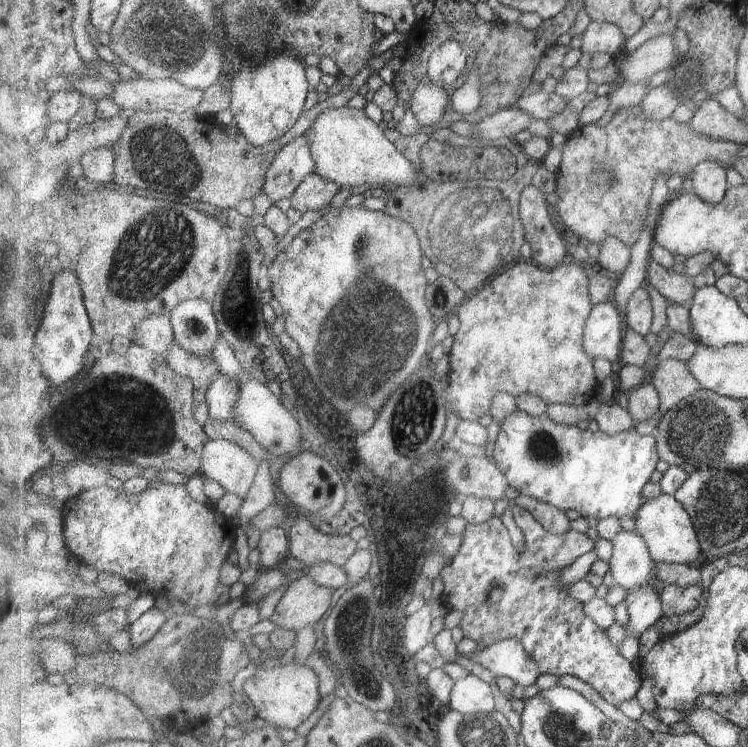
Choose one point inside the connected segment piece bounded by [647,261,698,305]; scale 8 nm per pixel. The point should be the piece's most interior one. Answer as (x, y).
(679, 288)

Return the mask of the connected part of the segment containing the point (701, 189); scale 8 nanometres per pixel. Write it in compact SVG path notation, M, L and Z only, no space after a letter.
M705 161L697 165L691 179L692 192L705 202L713 204L721 202L731 187L726 166L717 161Z

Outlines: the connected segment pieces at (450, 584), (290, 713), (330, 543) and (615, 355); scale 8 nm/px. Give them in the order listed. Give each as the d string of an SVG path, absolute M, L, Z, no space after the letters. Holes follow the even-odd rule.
M515 505L514 519L521 532L525 534L525 550L521 552L512 542L509 527L502 521L502 517L494 516L481 524L468 523L459 552L452 558L449 564L443 566L437 577L444 585L442 600L449 602L452 610L463 612L458 627L463 630L463 635L477 642L481 646L493 646L496 642L505 639L520 640L525 650L535 658L543 674L553 676L565 676L569 674L590 684L601 697L615 707L621 706L627 700L633 700L641 688L641 676L633 668L633 662L629 662L625 656L621 656L621 650L617 644L611 642L609 634L601 630L600 626L588 612L585 604L578 599L569 596L570 585L562 585L558 582L561 571L569 566L583 554L594 550L594 542L586 533L573 529L565 534L549 532L541 526L540 522L525 508ZM504 586L502 600L498 604L491 604L491 590Z
M288 663L275 668L258 669L243 684L244 693L253 704L258 722L271 723L285 729L299 728L321 704L320 675L307 665Z
M307 519L293 521L287 532L289 556L302 566L329 562L343 567L358 550L357 541L351 536L324 534Z
M613 302L596 304L584 332L585 352L593 358L617 362L621 358L626 318Z

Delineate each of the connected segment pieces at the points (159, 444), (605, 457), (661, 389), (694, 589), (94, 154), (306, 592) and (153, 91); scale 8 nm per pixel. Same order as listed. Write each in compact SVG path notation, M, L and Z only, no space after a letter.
M131 344L127 353L119 355L115 353L109 356L99 358L99 362L81 378L75 378L71 382L71 388L61 386L53 396L65 396L65 460L73 460L75 454L75 426L77 426L77 448L79 448L79 458L121 458L127 460L132 465L143 468L157 468L159 471L175 470L179 474L185 474L187 478L201 476L201 468L203 468L204 448L210 440L209 435L205 432L204 426L201 426L195 419L195 408L197 403L193 401L193 380L185 375L178 373L169 363L166 355L155 354L153 351L147 350L144 346Z
M519 411L511 414L507 420L499 424L499 432L492 452L492 458L508 475L508 481L520 494L531 496L537 500L547 502L561 510L576 510L585 519L637 516L637 510L647 502L643 496L643 488L651 482L653 472L657 470L660 450L657 448L657 439L653 436L639 434L635 427L619 434L605 434L598 430L580 430L577 425L555 422L547 414L530 415Z
M675 358L657 361L653 376L649 377L661 398L660 412L664 415L681 400L702 388L688 363Z
M667 585L660 595L663 603L662 616L683 616L702 608L703 588L701 585Z
M113 146L90 150L80 161L87 180L101 184L113 184L116 173L116 154Z
M306 574L293 581L269 619L276 627L297 631L319 622L332 610L334 589L319 586Z
M173 79L120 80L116 83L111 100L121 108L135 111L166 110L183 114L196 111L203 102L204 90L185 86Z

